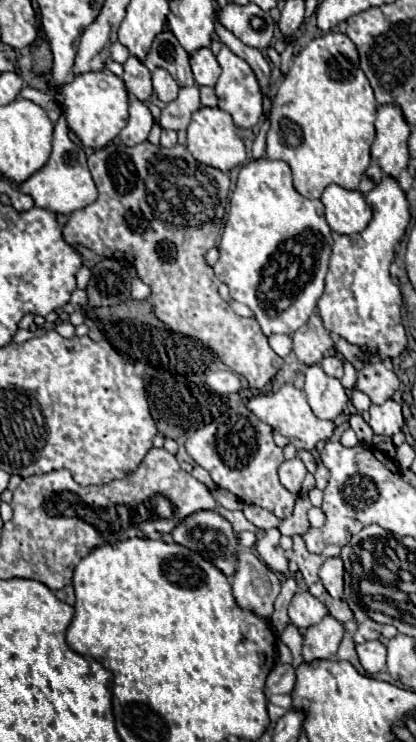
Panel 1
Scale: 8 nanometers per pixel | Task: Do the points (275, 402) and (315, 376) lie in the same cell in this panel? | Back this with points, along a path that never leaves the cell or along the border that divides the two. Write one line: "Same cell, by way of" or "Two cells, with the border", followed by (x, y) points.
Two cells, with the border (303, 390), (304, 393), (307, 395), (308, 405), (310, 405), (310, 407), (312, 408), (314, 415), (318, 417), (318, 419), (333, 422)

